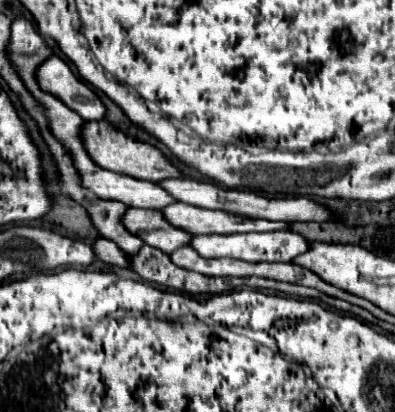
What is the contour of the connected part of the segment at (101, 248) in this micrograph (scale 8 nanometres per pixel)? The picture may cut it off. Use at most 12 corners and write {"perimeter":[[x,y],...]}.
{"perimeter":[[96,238],[92,250],[112,266],[128,268],[128,256],[110,240]]}

